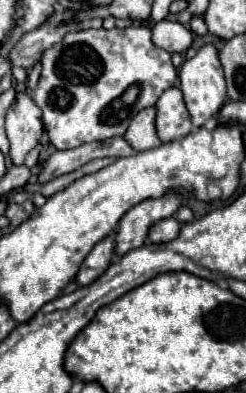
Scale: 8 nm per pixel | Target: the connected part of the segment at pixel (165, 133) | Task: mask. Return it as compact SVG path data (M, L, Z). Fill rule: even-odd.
M170 87L162 93L162 97L156 103L158 117L156 117L156 129L164 143L186 137L192 133L190 113L184 105L184 95L178 87Z

